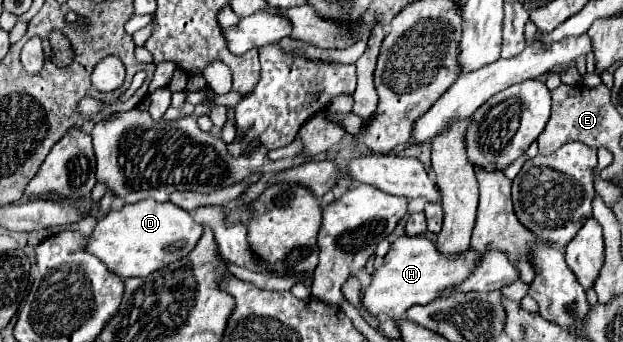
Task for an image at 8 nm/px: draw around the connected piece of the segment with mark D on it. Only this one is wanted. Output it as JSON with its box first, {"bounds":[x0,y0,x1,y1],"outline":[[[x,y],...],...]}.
{"bounds":[85,200,203,278],"outline":[[[141,200],[135,204],[125,204],[121,210],[105,214],[97,224],[93,234],[87,238],[85,250],[97,256],[107,270],[119,278],[147,276],[191,252],[203,234],[203,226],[195,224],[189,212],[175,206],[173,202]]]}

